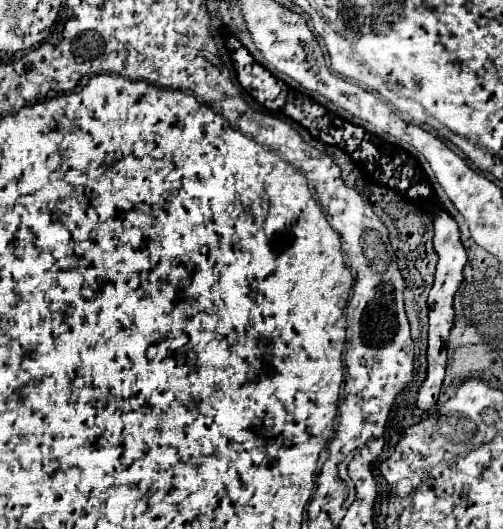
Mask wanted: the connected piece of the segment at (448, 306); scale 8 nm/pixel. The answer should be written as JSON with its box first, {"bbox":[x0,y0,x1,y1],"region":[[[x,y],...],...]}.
{"bbox":[417,210,467,412],"region":[[[433,210],[433,226],[435,226],[435,236],[433,236],[433,244],[435,244],[435,252],[439,256],[437,262],[437,270],[435,270],[435,282],[433,288],[429,292],[429,348],[427,348],[427,380],[423,382],[423,386],[419,388],[419,396],[417,396],[417,406],[427,412],[429,408],[435,406],[439,392],[441,392],[441,384],[445,378],[445,366],[447,366],[447,342],[449,342],[449,332],[453,328],[455,322],[455,310],[453,310],[453,298],[463,282],[463,268],[467,264],[467,252],[463,248],[463,242],[459,238],[459,226],[457,222],[441,210]]]}

